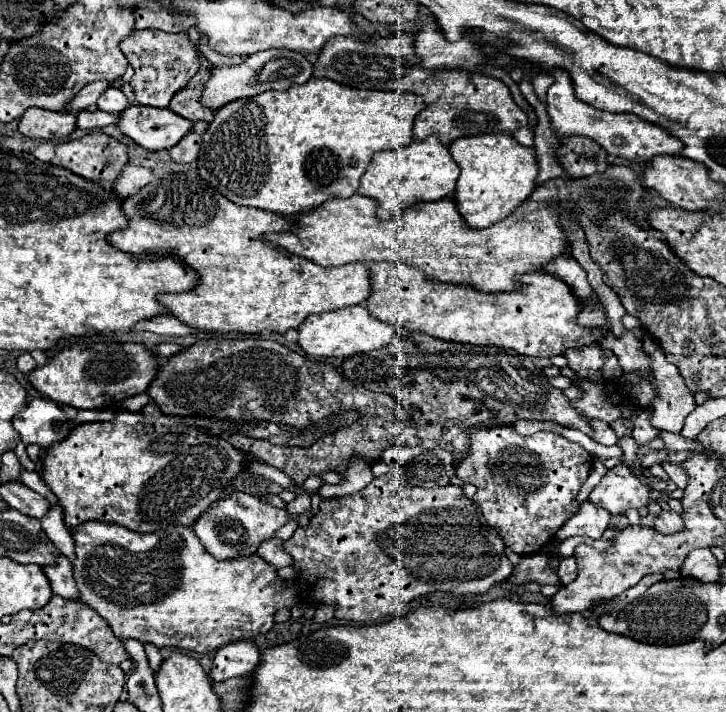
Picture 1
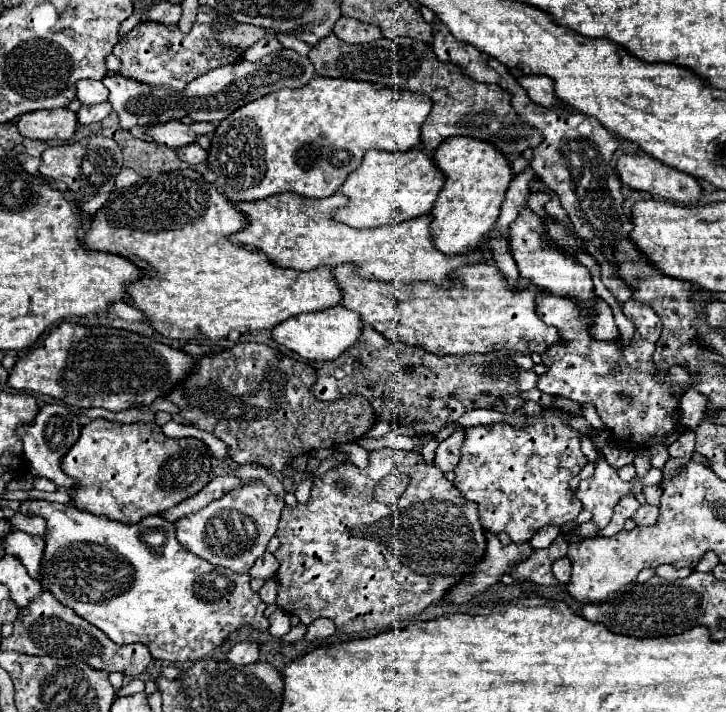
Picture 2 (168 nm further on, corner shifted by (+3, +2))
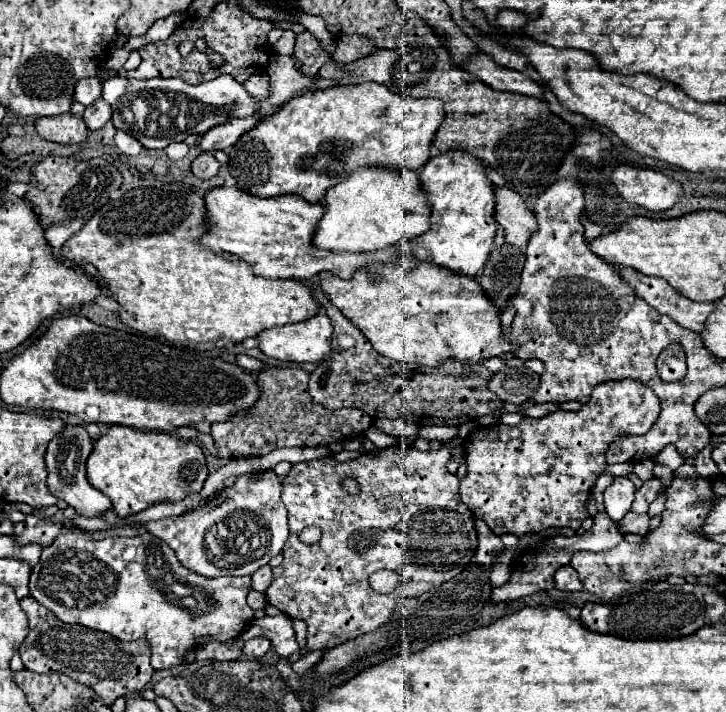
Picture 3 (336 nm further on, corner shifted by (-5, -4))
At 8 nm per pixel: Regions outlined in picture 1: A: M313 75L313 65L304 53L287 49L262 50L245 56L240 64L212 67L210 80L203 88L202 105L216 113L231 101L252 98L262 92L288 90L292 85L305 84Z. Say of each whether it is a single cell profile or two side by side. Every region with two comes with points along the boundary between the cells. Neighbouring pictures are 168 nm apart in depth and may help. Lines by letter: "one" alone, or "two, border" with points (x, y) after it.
A: one

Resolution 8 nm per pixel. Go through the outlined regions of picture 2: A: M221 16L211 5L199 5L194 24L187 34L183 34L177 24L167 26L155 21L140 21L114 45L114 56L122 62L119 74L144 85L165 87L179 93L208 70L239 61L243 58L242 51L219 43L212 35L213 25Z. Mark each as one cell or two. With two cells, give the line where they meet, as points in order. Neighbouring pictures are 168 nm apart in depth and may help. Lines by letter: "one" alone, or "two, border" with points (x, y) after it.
A: one

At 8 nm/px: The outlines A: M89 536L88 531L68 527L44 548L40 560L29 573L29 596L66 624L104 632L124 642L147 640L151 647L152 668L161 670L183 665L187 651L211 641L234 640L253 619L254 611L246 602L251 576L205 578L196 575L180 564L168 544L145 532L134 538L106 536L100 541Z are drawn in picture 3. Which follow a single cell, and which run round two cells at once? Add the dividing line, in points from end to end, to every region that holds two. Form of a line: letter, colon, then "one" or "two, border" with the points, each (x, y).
A: one

